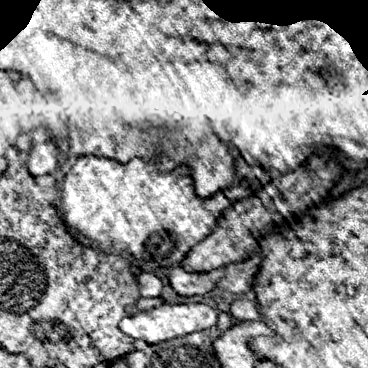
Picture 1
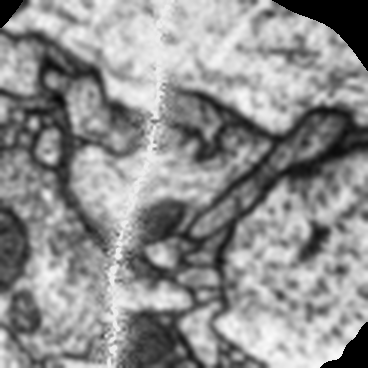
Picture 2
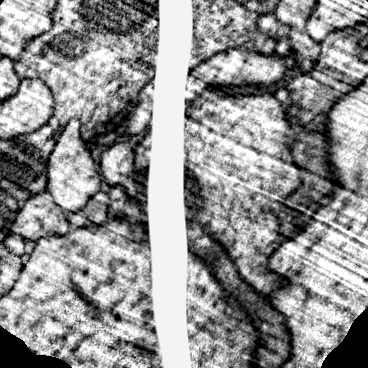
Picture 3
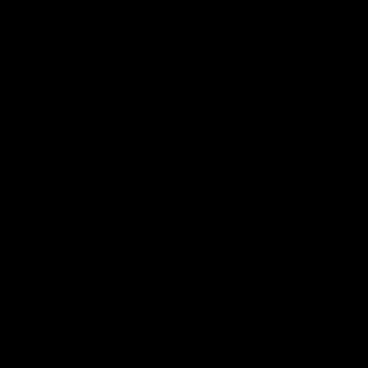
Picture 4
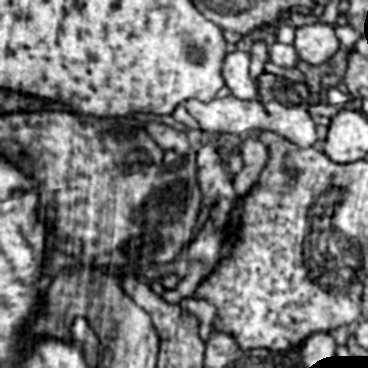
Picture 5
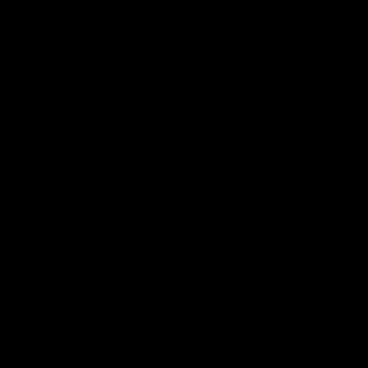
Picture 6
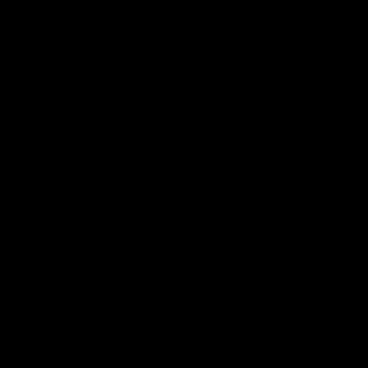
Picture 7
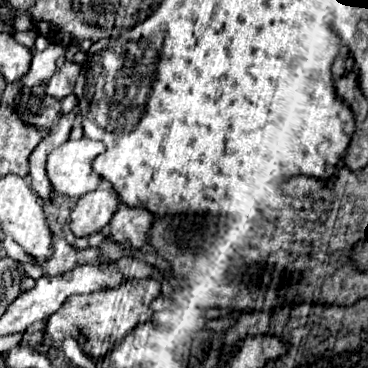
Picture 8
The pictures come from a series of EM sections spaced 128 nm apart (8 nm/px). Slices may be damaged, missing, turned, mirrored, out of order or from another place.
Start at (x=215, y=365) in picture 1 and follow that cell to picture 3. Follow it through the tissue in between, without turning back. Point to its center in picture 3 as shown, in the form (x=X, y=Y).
(x=21, y=163)

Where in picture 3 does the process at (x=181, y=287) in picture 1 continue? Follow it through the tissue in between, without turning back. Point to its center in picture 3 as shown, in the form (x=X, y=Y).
(x=117, y=165)

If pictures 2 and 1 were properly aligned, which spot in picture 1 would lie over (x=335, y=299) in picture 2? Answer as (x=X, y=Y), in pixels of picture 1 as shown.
(x=343, y=314)

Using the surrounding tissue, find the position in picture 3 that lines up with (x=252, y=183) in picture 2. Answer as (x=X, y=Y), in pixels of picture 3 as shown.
(x=214, y=257)

